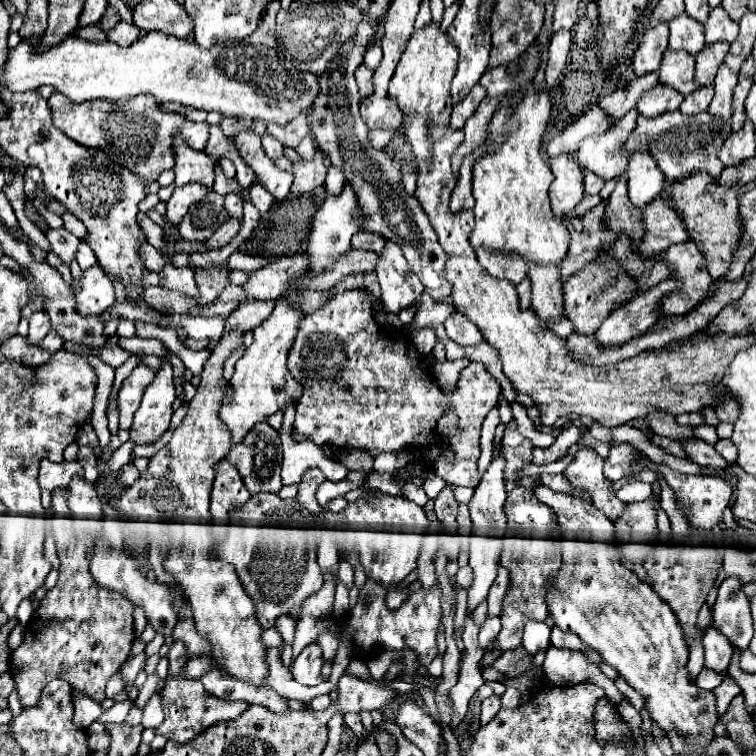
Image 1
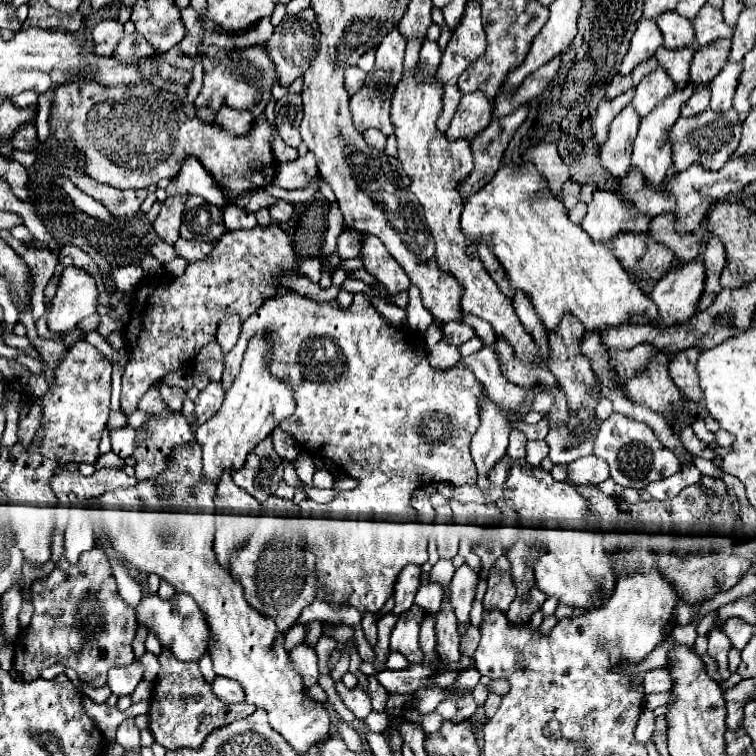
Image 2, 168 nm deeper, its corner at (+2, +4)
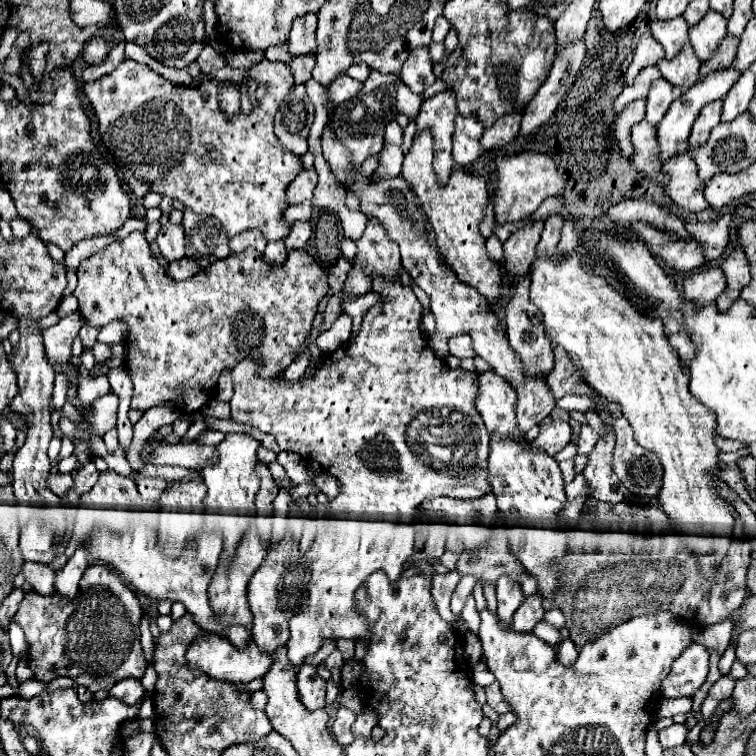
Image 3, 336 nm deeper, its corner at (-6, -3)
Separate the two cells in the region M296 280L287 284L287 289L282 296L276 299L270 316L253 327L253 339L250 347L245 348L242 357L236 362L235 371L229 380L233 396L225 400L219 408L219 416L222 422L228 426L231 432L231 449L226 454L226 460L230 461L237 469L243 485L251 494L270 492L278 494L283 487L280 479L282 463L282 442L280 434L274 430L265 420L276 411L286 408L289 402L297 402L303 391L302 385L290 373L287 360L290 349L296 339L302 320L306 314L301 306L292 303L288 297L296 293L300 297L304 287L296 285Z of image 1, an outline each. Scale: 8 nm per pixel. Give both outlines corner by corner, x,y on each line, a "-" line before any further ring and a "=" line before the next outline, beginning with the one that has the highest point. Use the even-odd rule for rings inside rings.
293,280
287,284
282,296
276,299
270,316
253,327
251,332
254,341
250,347
245,348
242,357
236,362
235,371
229,380
233,396
223,402
219,408
219,416
230,429
233,442
242,441
254,424
265,422
276,411
285,409
289,402
296,403
303,391
302,385
292,376
287,366
290,349
302,320
306,317
301,306
298,303
294,305
288,299
294,293
299,298
304,292
304,287
298,287
295,282
297,281
=
266,421
254,424
239,442
231,442
231,449
226,454
226,460
230,461
237,469
243,485
251,494
270,492
278,494
283,487
280,479
282,463
282,442
280,434

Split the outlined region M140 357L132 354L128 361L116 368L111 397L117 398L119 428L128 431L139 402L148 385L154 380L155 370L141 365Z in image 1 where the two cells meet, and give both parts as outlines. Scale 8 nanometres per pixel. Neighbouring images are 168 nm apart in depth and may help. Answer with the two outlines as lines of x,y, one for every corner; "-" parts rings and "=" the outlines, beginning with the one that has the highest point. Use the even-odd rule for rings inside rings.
132,354
128,361
125,361
123,365
120,365
118,369
116,368
114,374
114,381
112,383
111,389
111,397
117,397
118,392
120,392
121,385
126,378
129,377
132,370
135,369
136,366
141,365
140,357
=
144,365
136,366
129,377
123,381
117,398
119,414
119,428
128,431
132,427
132,420
139,402
148,385
154,380
155,370

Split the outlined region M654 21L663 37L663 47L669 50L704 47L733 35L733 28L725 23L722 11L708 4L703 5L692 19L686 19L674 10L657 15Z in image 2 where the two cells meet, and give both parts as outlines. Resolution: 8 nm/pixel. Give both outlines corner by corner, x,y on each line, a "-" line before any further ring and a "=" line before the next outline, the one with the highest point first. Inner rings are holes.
705,4
691,19
696,47
704,47
717,39
732,38
733,28
728,26
720,9
=
674,10
657,15
654,21
660,29
665,49
696,47
691,19
678,15

